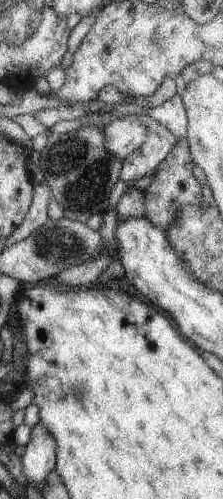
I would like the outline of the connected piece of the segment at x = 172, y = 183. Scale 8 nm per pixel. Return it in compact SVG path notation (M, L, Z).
M177 138L173 148L158 164L157 174L143 192L145 192L145 218L163 231L174 223L174 216L183 206L203 204L203 185L199 184L199 176L195 176L195 161L190 156L188 142L185 138Z

